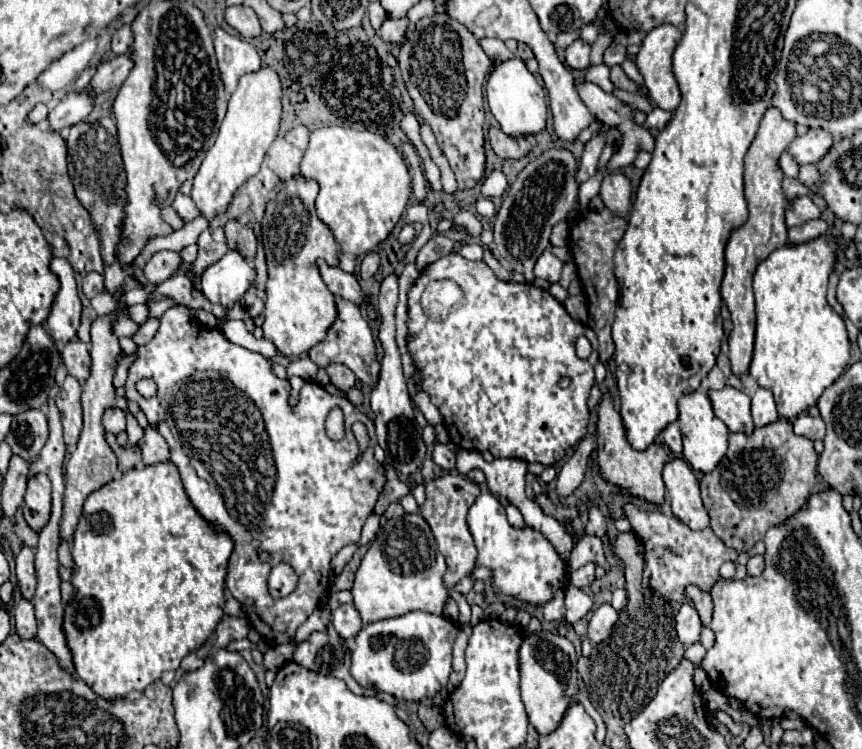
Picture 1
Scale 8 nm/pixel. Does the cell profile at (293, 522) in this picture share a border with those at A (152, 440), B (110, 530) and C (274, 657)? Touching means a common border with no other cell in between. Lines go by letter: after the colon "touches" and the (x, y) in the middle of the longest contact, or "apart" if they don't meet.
A: touches (163, 438)
B: touches (207, 520)
C: touches (278, 645)

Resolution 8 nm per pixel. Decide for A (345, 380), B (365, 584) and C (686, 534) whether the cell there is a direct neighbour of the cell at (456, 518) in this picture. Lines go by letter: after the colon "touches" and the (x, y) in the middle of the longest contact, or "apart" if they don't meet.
A: apart
B: touches (438, 548)
C: apart

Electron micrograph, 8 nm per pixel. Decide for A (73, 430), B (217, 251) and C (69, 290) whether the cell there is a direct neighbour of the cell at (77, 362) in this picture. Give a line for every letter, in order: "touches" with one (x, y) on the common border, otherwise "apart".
A: touches (76, 378)
B: apart
C: touches (69, 341)

